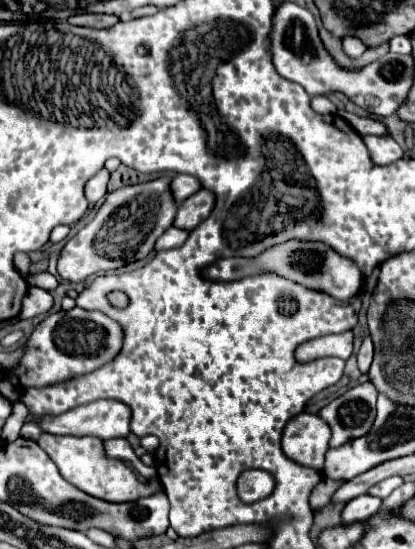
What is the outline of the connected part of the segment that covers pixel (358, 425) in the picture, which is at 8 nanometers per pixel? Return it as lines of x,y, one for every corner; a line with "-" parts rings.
365,382
321,408
319,416
331,428
329,446
337,448
347,440
367,434
375,420
375,402
377,390
371,382

